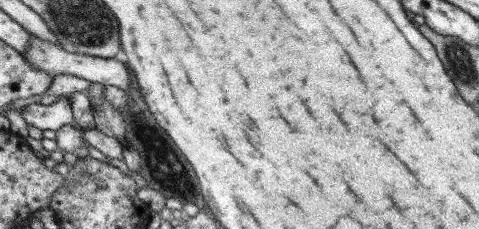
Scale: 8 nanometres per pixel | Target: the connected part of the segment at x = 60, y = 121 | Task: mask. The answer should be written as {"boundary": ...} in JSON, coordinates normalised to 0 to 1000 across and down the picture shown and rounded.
{"boundary":[[[136,415],[102,454],[88,459],[77,437],[65,441],[65,454],[44,467],[38,498],[50,524],[54,550],[73,555],[81,568],[119,568],[132,546],[146,541],[152,528],[148,511],[148,441]]]}

